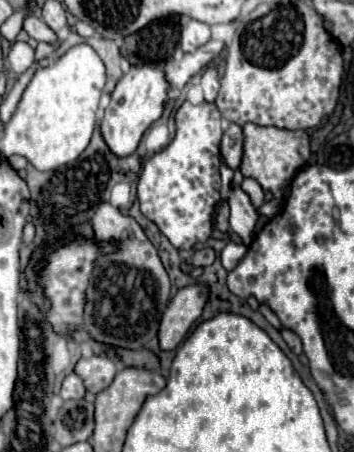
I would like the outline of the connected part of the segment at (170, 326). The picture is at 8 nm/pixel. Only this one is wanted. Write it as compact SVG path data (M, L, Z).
M187 285L175 293L159 323L159 347L163 351L173 351L183 341L185 333L201 317L207 297L209 289L205 285Z

